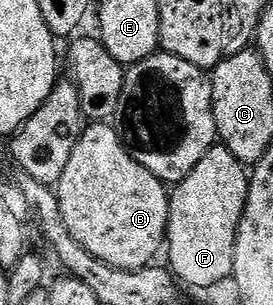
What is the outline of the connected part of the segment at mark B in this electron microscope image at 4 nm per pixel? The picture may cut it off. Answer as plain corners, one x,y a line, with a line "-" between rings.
93,122
88,127
82,131
75,154
71,154
71,162
67,162
67,170
63,170
63,178
55,186
63,222
67,230
71,230
71,238
75,238
83,250
91,253
93,259
132,272
150,267
160,252
162,255
167,240
170,193
158,176
135,162
116,127
105,122

